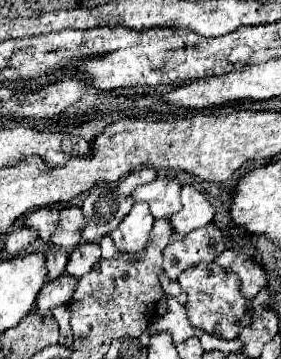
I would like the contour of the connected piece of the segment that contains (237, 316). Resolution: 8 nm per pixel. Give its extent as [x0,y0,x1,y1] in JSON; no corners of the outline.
[178,263,252,339]

